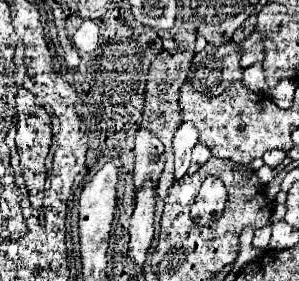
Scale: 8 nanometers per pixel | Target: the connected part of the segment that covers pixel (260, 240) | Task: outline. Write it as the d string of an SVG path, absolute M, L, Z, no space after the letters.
M265 226L261 230L255 230L255 236L253 236L253 246L255 248L267 248L269 240L271 240L271 228L269 226Z

